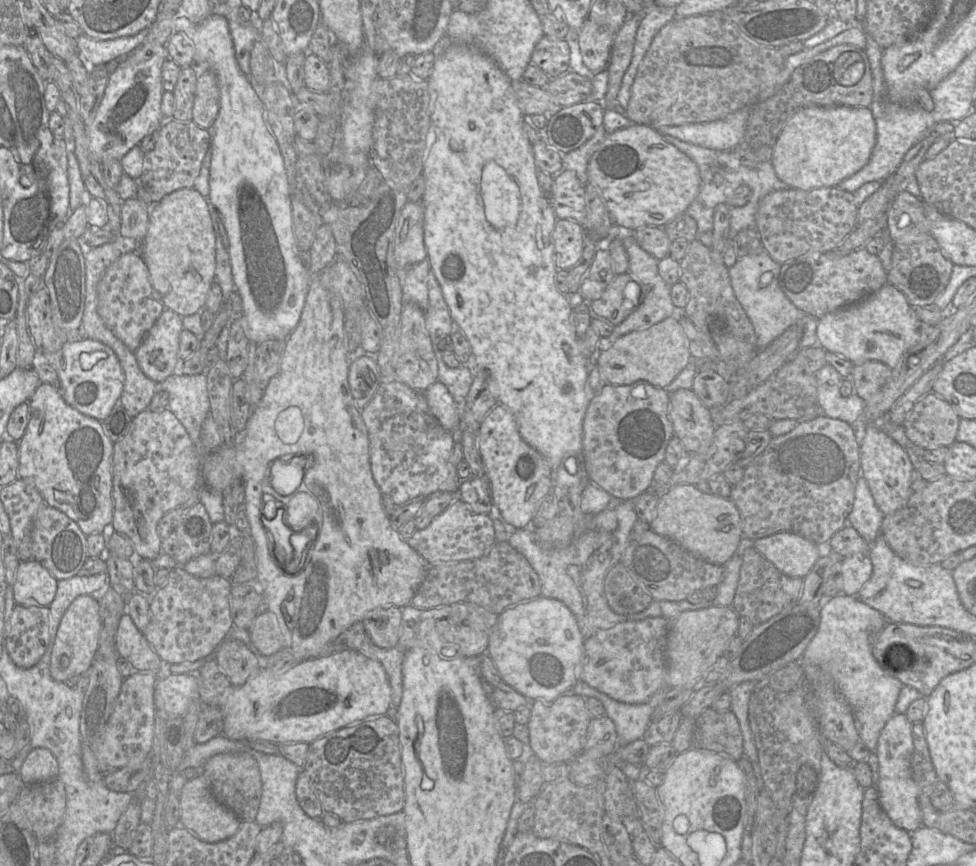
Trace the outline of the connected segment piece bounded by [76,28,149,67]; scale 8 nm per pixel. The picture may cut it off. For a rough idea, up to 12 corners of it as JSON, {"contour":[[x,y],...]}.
{"contour":[[149,28],[109,40],[81,34],[77,54],[84,65],[103,66],[133,51]]}

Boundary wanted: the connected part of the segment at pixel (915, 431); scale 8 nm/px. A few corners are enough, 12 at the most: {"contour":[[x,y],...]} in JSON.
{"contour":[[930,392],[907,415],[908,439],[924,449],[956,442],[960,417]]}

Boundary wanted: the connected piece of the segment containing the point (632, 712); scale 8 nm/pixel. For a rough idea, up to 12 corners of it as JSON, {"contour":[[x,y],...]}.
{"contour":[[583,681],[570,692],[596,698],[616,728],[616,745],[642,739],[667,693],[619,702]]}

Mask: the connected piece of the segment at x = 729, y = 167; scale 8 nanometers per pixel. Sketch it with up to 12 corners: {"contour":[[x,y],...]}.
{"contour":[[660,134],[697,165],[700,187],[686,214],[711,232],[714,209],[737,187],[751,198],[784,188],[771,162],[744,166],[733,151]]}

